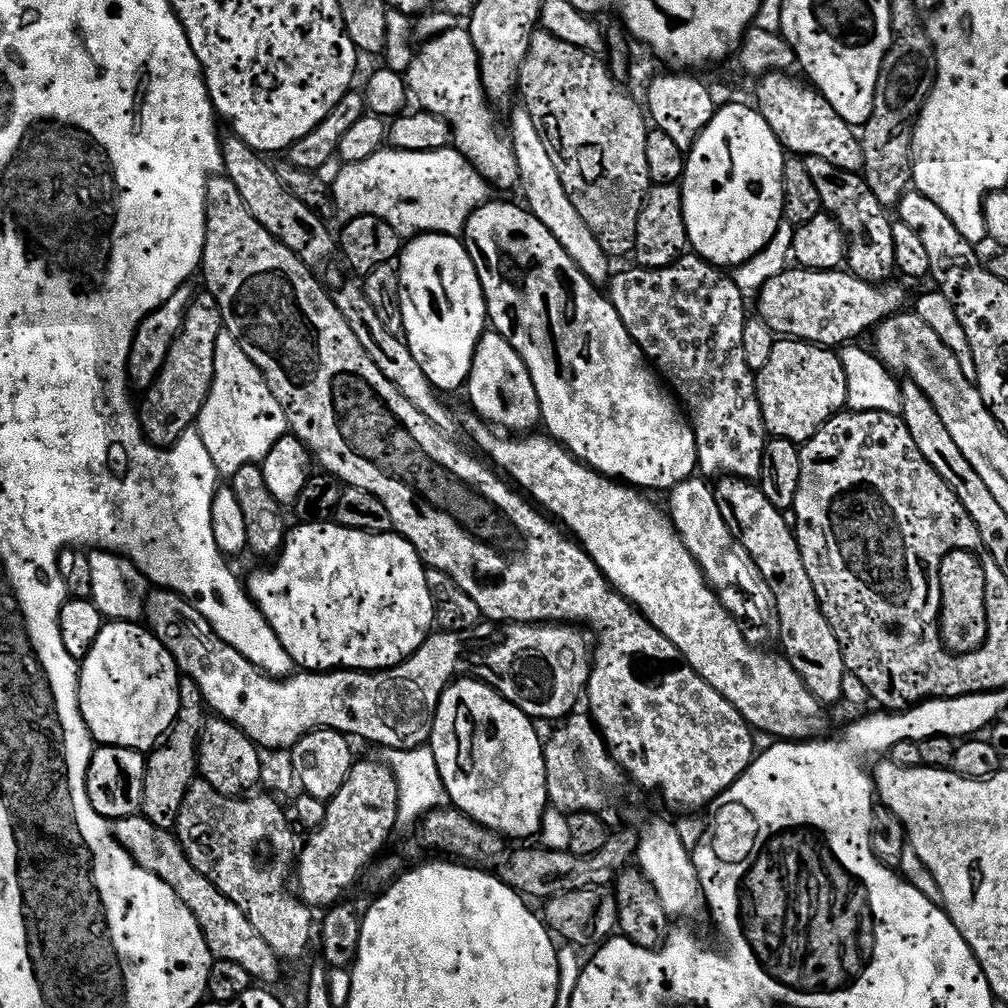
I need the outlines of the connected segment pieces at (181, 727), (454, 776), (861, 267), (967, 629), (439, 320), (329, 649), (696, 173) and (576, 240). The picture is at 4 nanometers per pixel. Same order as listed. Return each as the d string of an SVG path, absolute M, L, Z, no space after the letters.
M186 675L180 678L180 709L176 725L164 737L162 743L153 748L147 757L146 794L144 795L143 816L154 826L172 832L178 822L178 814L182 810L182 798L186 798L186 790L190 790L192 781L197 779L197 741L206 721L206 705L202 698L202 690L198 690L198 682Z
M461 678L453 680L438 702L438 710L432 727L430 747L438 774L444 783L444 791L451 807L465 812L474 822L494 830L512 842L528 842L537 835L543 824L544 812L550 807L548 799L548 775L544 757L545 741L536 733L537 725L518 706L514 706L502 694L481 680Z
M813 156L803 157L806 170L810 170L810 179L824 203L823 211L834 217L848 240L846 257L847 271L855 273L857 278L873 285L883 285L894 276L894 234L893 221L888 220L889 213L874 198L868 183L858 172L838 170L838 166L830 166L830 162Z
M956 549L948 552L939 566L939 589L942 590L940 607L940 636L945 648L953 655L970 653L984 644L988 636L988 619L986 618L986 576L984 563L977 553Z
M427 232L424 236L413 236L403 245L398 257L398 267L404 323L403 339L414 362L422 366L422 374L426 374L426 378L437 392L447 394L456 392L459 388L461 391L468 382L474 362L474 350L484 337L486 325L489 323L488 303L484 297L482 282L478 278L478 270L474 270L474 262L466 250L463 239L433 232Z
M321 522L319 524L297 523L287 533L284 545L278 553L277 562L273 568L264 568L246 580L246 591L252 601L260 607L266 622L278 634L278 642L290 654L293 665L300 670L315 670L317 672L331 672L333 670L355 670L357 672L380 672L383 668L393 668L402 661L409 660L428 639L436 623L436 611L432 601L432 591L426 582L428 568L414 546L405 536L390 532L363 532L342 526L338 522Z
M735 102L716 109L710 126L702 130L684 161L684 217L688 243L695 255L721 270L733 270L763 251L784 219L785 159L786 149L755 107L747 108L741 102Z
M522 106L513 107L510 115L512 115L510 141L513 144L514 154L517 155L520 175L518 188L519 191L524 191L523 203L528 211L534 214L534 218L538 218L538 222L542 222L542 226L546 226L546 230L550 230L550 234L554 234L554 238L562 242L562 250L570 254L574 266L578 266L578 270L586 274L591 284L607 285L614 272L614 268L608 265L611 264L610 258L602 250L590 226L582 222L582 214L574 210L574 202L570 202L570 194L566 194L566 186L562 186L562 178L558 178L558 170L550 159L550 154L546 154L546 142L542 142L542 134L538 134L534 120Z

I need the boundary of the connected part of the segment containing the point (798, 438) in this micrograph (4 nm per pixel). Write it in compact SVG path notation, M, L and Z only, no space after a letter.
M777 339L770 362L755 373L755 378L764 428L769 437L789 440L797 446L814 438L831 416L845 411L848 403L846 370L842 370L840 357L831 347L820 347L804 340Z

